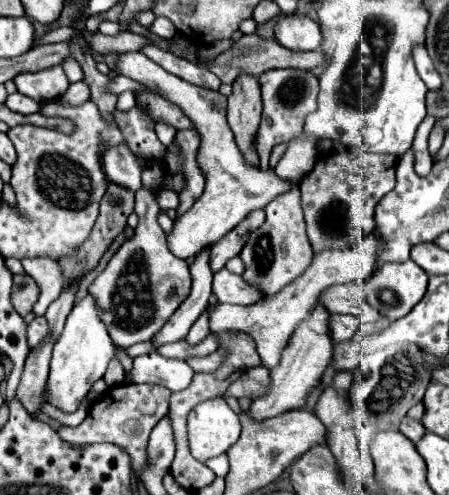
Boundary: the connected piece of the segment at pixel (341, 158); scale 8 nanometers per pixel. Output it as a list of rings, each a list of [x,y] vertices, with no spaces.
[[[345,148],[317,158],[313,170],[301,180],[301,206],[313,252],[325,248],[347,248],[375,230],[375,206],[395,188],[397,156],[371,154]]]

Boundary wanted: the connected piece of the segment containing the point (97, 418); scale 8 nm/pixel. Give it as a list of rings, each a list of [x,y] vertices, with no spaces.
[[[123,384],[123,386],[113,386],[103,396],[99,402],[95,402],[85,418],[85,422],[77,428],[63,426],[59,430],[59,436],[69,442],[69,444],[95,444],[95,442],[107,442],[123,448],[129,458],[131,458],[131,468],[133,472],[145,468],[145,448],[149,442],[149,434],[153,426],[167,416],[169,412],[169,396],[171,392],[165,386],[157,384]]]

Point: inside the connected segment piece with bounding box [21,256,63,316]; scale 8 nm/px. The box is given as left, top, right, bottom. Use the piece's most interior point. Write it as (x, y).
(44, 270)

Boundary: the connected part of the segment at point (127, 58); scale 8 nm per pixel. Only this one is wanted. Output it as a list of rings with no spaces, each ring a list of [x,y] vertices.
[[[121,54],[117,56],[119,64],[117,70],[123,76],[129,76],[157,92],[161,92],[167,100],[183,108],[183,112],[193,120],[195,130],[201,134],[201,148],[199,148],[199,164],[205,174],[205,192],[203,196],[193,204],[191,210],[187,210],[181,218],[175,220],[173,230],[167,234],[169,250],[181,258],[193,258],[201,250],[211,248],[217,244],[227,232],[231,232],[251,210],[265,208],[269,200],[289,192],[297,186],[297,182],[289,182],[279,178],[273,170],[257,170],[247,166],[243,160],[235,140],[233,132],[227,124],[227,98],[219,92],[209,92],[207,88],[197,88],[189,82],[183,82],[181,78],[165,72],[159,64],[149,60],[145,54]]]

